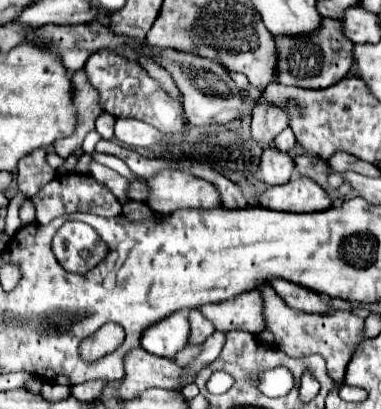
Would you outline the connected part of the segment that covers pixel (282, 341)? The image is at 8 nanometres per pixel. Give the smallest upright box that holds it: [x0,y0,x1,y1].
[257,285,363,381]

